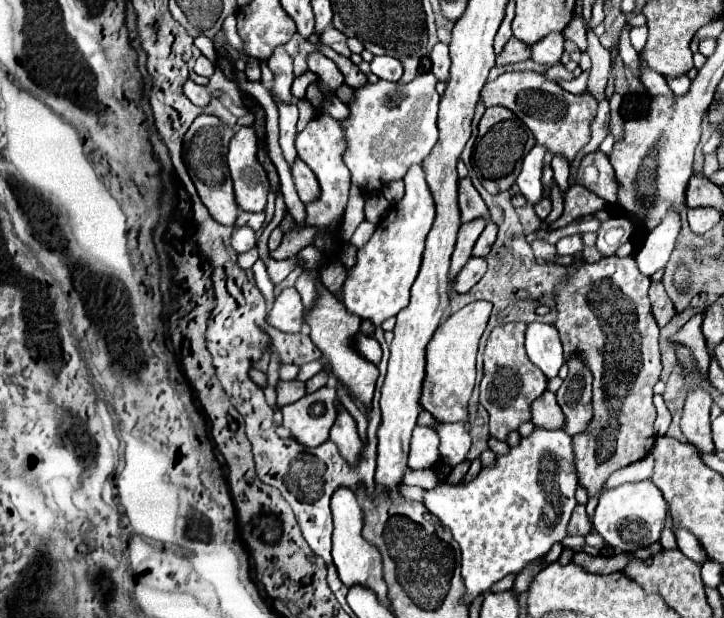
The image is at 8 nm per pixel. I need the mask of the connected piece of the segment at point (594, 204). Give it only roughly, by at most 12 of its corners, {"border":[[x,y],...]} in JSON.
{"border":[[573,184],[565,194],[565,212],[551,228],[567,226],[579,216],[605,210],[603,198]]}

